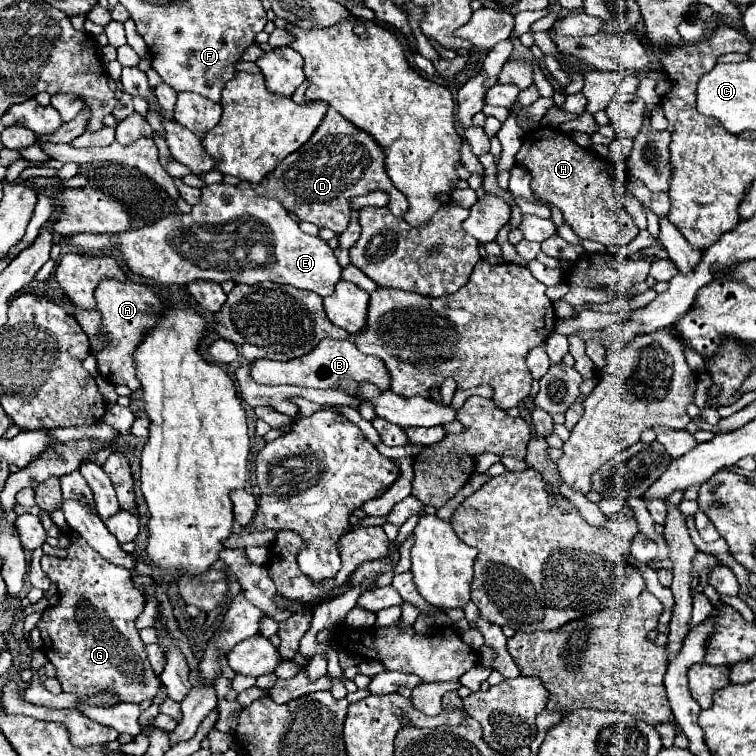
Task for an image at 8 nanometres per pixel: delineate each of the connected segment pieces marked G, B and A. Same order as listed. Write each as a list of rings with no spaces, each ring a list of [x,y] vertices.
[[[70,533],[70,537],[74,541],[70,547],[66,547],[68,551],[66,559],[50,555],[44,555],[42,559],[42,569],[54,583],[58,583],[58,597],[60,597],[60,603],[48,607],[42,613],[42,619],[36,623],[44,641],[42,653],[56,667],[56,677],[66,693],[82,697],[92,697],[98,693],[114,693],[120,703],[142,703],[144,699],[154,699],[162,683],[146,659],[144,643],[134,625],[134,621],[142,613],[142,607],[146,605],[144,595],[134,587],[132,573],[126,571],[126,567],[118,567],[102,559],[102,555],[98,555],[76,533]]]
[[[322,339],[314,351],[294,361],[268,361],[260,359],[252,365],[252,379],[262,385],[298,385],[298,387],[316,387],[316,389],[342,389],[350,395],[358,395],[358,387],[364,381],[374,383],[380,391],[390,389],[390,373],[382,359],[374,355],[364,355],[356,349],[354,341],[344,339]]]
[[[104,279],[96,293],[96,303],[98,303],[98,311],[102,315],[102,333],[106,335],[106,345],[102,347],[102,351],[96,353],[98,359],[98,369],[102,373],[102,377],[112,383],[112,385],[126,385],[132,391],[140,389],[140,381],[136,379],[136,367],[134,367],[134,351],[138,347],[138,343],[144,339],[146,329],[154,327],[158,323],[158,315],[162,313],[164,301],[160,299],[160,295],[140,283],[132,283],[132,281],[116,281],[116,279]]]

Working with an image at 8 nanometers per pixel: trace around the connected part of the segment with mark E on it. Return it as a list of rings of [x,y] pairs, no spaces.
[[[248,181],[240,185],[208,185],[202,189],[200,203],[192,205],[190,213],[184,215],[168,215],[154,225],[146,225],[140,229],[130,229],[126,233],[80,233],[64,237],[68,245],[80,247],[84,253],[100,253],[112,251],[122,255],[124,265],[142,277],[154,279],[162,285],[188,285],[190,281],[212,281],[222,283],[232,279],[234,283],[256,285],[262,281],[274,281],[278,285],[292,285],[298,289],[306,289],[326,297],[334,293],[336,283],[340,281],[342,267],[338,265],[334,251],[328,247],[324,239],[318,235],[304,233],[294,219],[286,213],[286,209],[276,199],[266,199],[254,193]]]

